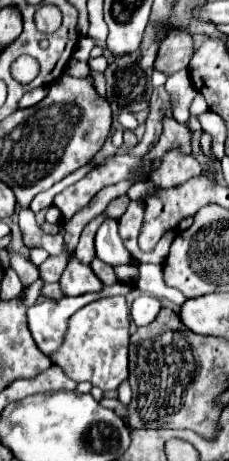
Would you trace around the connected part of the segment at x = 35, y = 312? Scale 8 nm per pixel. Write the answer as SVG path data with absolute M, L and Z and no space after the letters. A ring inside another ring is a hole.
M118 281L118 285L102 287L98 293L78 295L78 297L64 297L60 301L46 299L42 303L36 303L28 309L28 325L32 331L32 337L42 353L50 355L62 345L68 319L84 305L102 299L102 297L114 297L114 295L128 295L134 289L130 283Z

